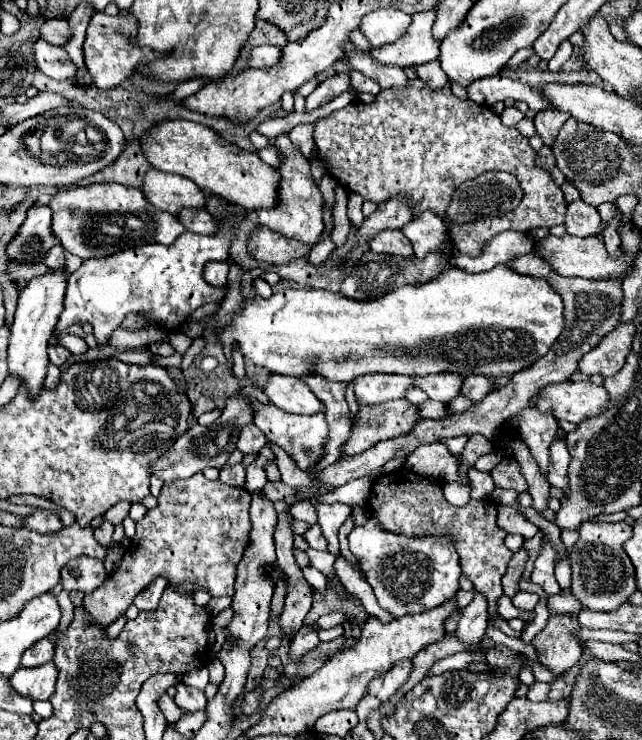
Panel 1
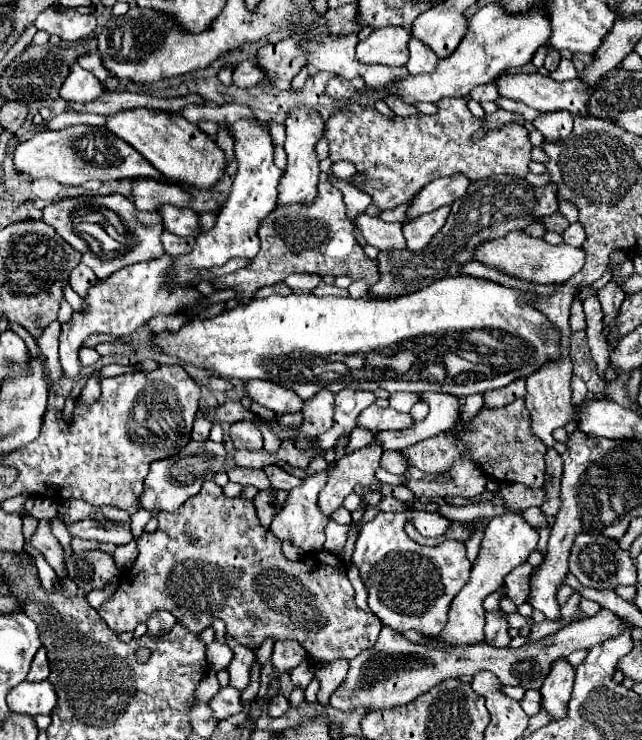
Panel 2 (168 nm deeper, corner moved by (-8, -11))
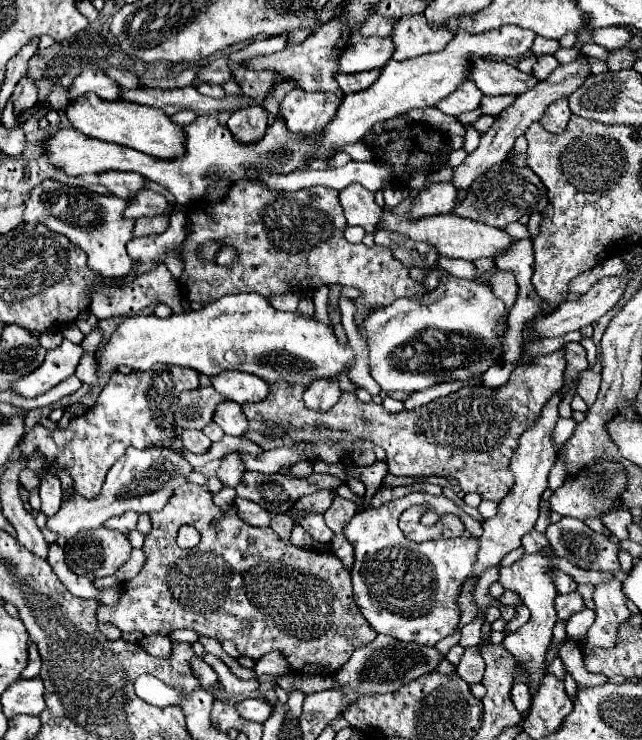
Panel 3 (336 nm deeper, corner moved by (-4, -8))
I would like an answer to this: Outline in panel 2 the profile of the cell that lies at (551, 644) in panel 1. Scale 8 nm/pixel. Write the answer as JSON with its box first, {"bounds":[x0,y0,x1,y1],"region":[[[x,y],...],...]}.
{"bounds":[540,659,574,719],"region":[[[558,659],[540,687],[542,707],[552,715],[552,719],[562,719],[568,711],[568,701],[574,685],[574,669],[566,659]]]}

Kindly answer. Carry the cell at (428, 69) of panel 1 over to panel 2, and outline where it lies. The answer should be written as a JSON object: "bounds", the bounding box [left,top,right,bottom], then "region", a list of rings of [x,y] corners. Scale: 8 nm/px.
{"bounds":[406,37,438,73],"region":[[[410,37],[408,41],[408,51],[410,51],[410,59],[406,63],[406,69],[410,73],[432,73],[436,69],[436,63],[438,63],[438,57],[436,53],[424,45],[420,39],[416,37]]]}

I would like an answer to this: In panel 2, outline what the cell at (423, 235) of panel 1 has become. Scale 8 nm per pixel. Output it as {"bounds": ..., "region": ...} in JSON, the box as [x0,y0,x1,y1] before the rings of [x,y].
{"bounds":[402,205,450,251],"region":[[[450,205],[438,207],[432,213],[406,221],[402,227],[406,247],[410,251],[420,251],[420,247],[426,247],[426,243],[436,235],[436,231],[440,231],[440,227],[446,223],[448,215],[450,215]]]}

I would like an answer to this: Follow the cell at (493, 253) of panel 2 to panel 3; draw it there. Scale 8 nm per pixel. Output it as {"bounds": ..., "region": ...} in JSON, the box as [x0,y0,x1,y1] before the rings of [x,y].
{"bounds":[382,210,516,262],"region":[[[384,210],[384,224],[382,224],[382,228],[406,234],[412,240],[422,240],[422,242],[434,244],[442,256],[470,260],[470,262],[476,262],[480,258],[496,260],[496,256],[500,256],[506,250],[510,250],[510,246],[516,242],[512,236],[508,236],[508,232],[504,232],[500,228],[492,228],[488,224],[466,220],[466,218],[458,218],[454,214],[440,214],[440,216],[428,216],[428,218],[410,220],[408,214],[406,216],[394,216],[388,210]]]}

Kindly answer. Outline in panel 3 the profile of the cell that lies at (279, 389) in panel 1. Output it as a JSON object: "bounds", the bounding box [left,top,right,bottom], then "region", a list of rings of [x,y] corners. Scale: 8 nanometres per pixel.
{"bounds":[212,372,268,404],"region":[[[220,372],[220,376],[212,378],[212,386],[238,404],[264,400],[264,396],[268,396],[268,382],[246,372]]]}

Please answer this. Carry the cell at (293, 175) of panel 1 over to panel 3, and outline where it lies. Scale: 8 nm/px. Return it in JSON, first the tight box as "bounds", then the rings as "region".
{"bounds":[280,88,342,146],"region":[[[294,88],[286,94],[280,104],[280,116],[286,122],[286,128],[292,134],[306,136],[314,140],[314,146],[320,144],[324,128],[334,120],[334,114],[342,102],[342,96],[328,92],[304,92]]]}

